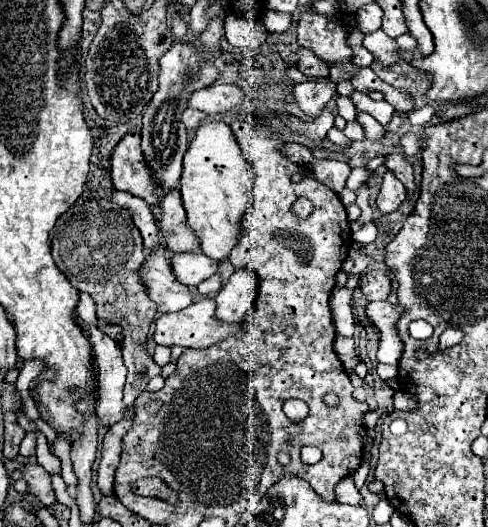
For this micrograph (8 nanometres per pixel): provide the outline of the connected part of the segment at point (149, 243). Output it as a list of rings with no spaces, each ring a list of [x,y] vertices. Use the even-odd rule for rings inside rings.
[[[121,190],[113,192],[113,202],[129,210],[135,226],[139,228],[139,232],[143,236],[145,250],[155,250],[155,246],[159,246],[159,234],[157,234],[157,224],[155,224],[155,218],[151,214],[151,208],[141,198],[127,194],[127,192],[121,192]]]

